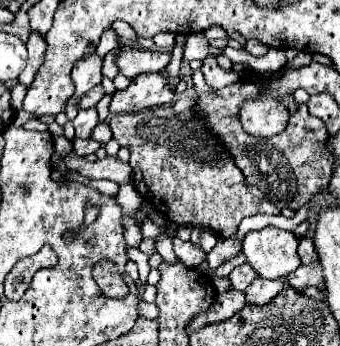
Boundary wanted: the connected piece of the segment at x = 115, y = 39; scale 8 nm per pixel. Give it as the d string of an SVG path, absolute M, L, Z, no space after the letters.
M109 30L109 32L105 32L105 36L101 36L101 42L99 42L99 46L97 46L97 54L105 56L105 54L111 52L113 48L117 48L117 44L119 44L119 36L117 36L113 30Z

